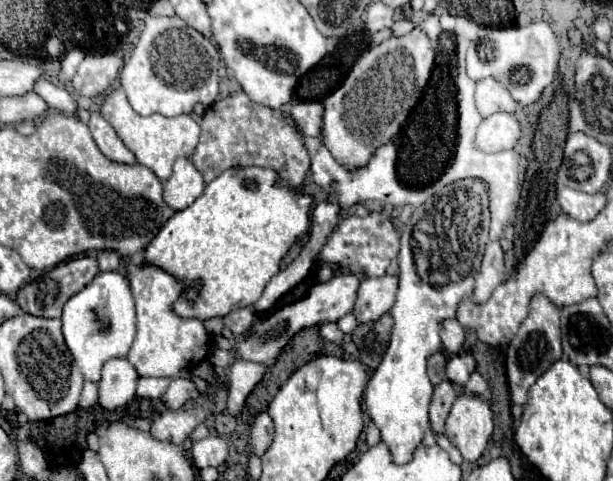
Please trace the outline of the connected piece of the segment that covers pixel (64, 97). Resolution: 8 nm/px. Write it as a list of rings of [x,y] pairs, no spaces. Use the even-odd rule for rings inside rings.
[[[42,77],[40,81],[36,81],[32,91],[40,95],[50,109],[58,109],[62,113],[76,113],[76,101],[72,99],[72,95],[64,87],[52,83],[50,79]]]

